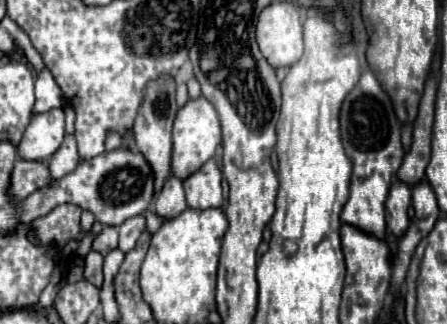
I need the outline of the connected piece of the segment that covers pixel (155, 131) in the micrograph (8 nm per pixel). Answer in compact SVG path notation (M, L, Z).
M165 75L161 79L149 83L133 131L135 131L135 147L137 147L137 151L147 159L147 163L151 165L151 169L155 173L155 195L163 189L165 181L171 177L171 153L173 153L171 127L173 127L175 113L177 113L175 79Z

